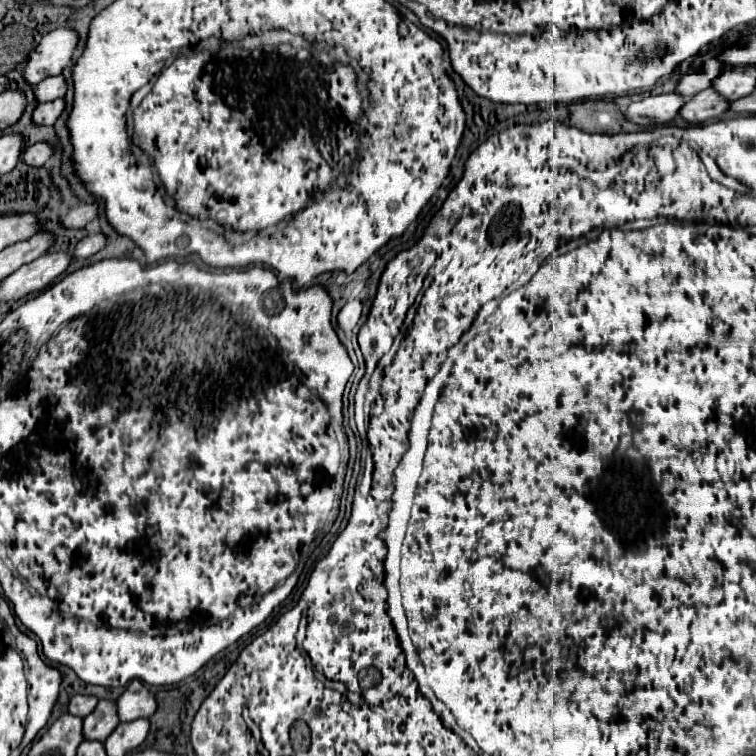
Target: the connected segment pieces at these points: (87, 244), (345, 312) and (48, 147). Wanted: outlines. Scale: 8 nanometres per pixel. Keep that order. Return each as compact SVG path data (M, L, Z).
M103 233L87 235L87 237L83 237L83 239L77 243L77 247L75 247L75 251L73 251L73 257L75 257L75 259L91 257L91 255L97 253L101 247L105 247L105 243L107 243L107 237L105 237Z
M349 299L345 303L345 307L339 311L337 321L339 321L339 327L349 335L353 331L353 327L357 325L359 317L361 317L361 301L359 299Z
M35 143L35 145L27 145L21 153L23 161L31 167L43 167L47 163L47 159L53 155L53 145L51 143Z

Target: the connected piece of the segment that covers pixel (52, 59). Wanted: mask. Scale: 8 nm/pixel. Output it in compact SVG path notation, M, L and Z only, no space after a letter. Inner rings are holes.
M67 25L57 27L55 31L47 33L37 49L31 53L29 63L25 67L25 79L31 85L41 83L51 75L61 75L65 65L71 61L79 43L79 33Z

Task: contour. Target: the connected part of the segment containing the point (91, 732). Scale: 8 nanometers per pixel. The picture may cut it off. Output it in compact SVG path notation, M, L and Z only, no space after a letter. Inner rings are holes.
M101 699L95 711L83 719L83 733L85 733L85 739L105 741L113 733L113 727L117 725L119 725L119 719L117 719L115 701Z

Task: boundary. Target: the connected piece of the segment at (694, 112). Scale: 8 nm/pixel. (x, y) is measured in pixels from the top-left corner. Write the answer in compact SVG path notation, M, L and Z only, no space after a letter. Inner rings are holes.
M709 87L699 95L695 95L693 99L689 99L689 103L679 111L679 117L689 123L705 123L709 119L721 117L729 109L729 105L731 103L723 99L723 95L719 95L717 91L713 91L713 87Z

